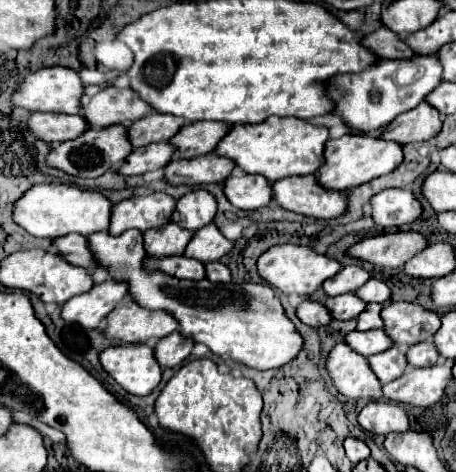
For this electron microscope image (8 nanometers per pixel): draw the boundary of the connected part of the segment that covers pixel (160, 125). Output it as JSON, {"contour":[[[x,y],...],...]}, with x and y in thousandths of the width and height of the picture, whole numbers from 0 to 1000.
{"contour":[[[325,242],[285,267],[285,301],[298,314],[333,301],[368,301],[399,263],[404,258],[395,250],[377,250],[377,242]]]}

